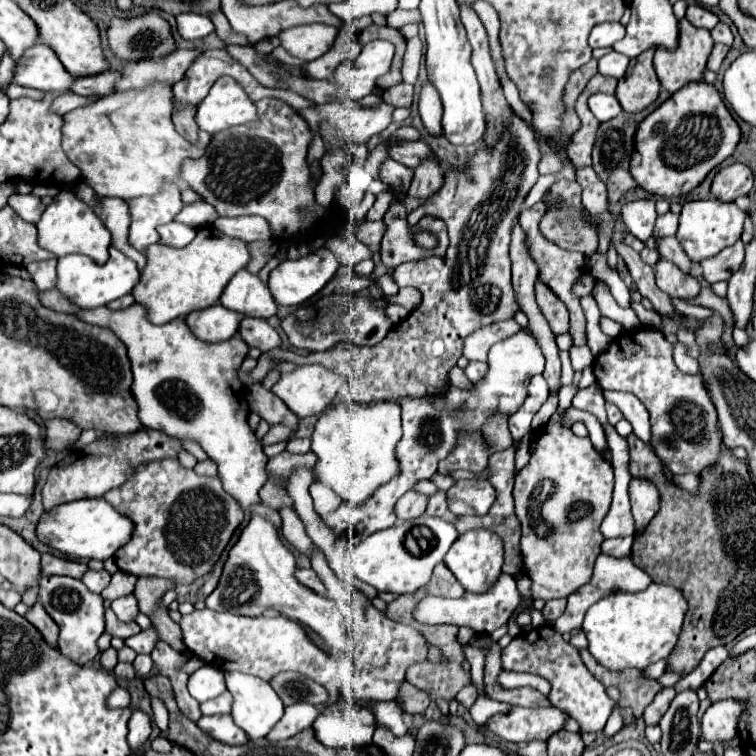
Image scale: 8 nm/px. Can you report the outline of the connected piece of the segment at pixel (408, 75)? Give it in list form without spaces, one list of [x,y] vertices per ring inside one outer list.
[[[416,36],[416,38],[410,38],[408,46],[406,46],[404,66],[402,66],[404,82],[408,82],[408,84],[416,82],[418,72],[420,72],[420,60],[422,60],[422,40]]]

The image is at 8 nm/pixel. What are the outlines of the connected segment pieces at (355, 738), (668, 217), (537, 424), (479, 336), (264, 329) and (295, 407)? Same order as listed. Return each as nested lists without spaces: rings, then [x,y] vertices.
[[[350,702],[328,704],[312,722],[316,738],[330,748],[348,748],[348,746],[368,746],[372,742],[376,722],[374,716]]]
[[[666,212],[664,216],[658,216],[654,236],[674,236],[678,230],[678,216],[674,212]]]
[[[551,394],[548,400],[542,405],[540,410],[534,415],[531,427],[533,431],[538,431],[543,428],[549,421],[552,414],[556,411],[558,407],[558,397],[557,394]]]
[[[502,320],[490,326],[484,326],[476,332],[472,332],[466,342],[464,342],[464,356],[468,360],[480,360],[486,362],[486,354],[490,350],[490,346],[498,340],[504,340],[512,334],[516,334],[520,330],[520,326],[514,320]]]
[[[244,318],[240,322],[238,334],[248,346],[256,346],[262,352],[268,352],[282,344],[278,332],[266,320],[258,320],[258,318]]]
[[[306,364],[296,368],[272,386],[272,392],[298,416],[320,414],[332,398],[346,388],[346,378],[326,370],[322,364]]]

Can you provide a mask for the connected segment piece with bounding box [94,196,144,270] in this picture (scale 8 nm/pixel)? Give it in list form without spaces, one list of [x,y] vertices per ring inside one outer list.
[[[98,198],[98,206],[94,206],[94,212],[102,218],[104,226],[108,226],[112,234],[112,244],[120,248],[128,258],[132,258],[138,268],[144,268],[144,256],[140,252],[134,252],[132,246],[128,246],[128,226],[130,226],[130,212],[124,200],[120,198]]]

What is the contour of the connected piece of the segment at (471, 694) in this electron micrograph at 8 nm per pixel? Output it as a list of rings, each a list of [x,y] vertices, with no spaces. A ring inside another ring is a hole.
[[[471,682],[470,684],[468,684],[468,686],[460,690],[460,692],[456,696],[456,699],[458,700],[458,702],[469,709],[470,706],[472,706],[472,704],[474,704],[474,702],[476,701],[477,696],[478,692],[476,690],[476,687]]]

